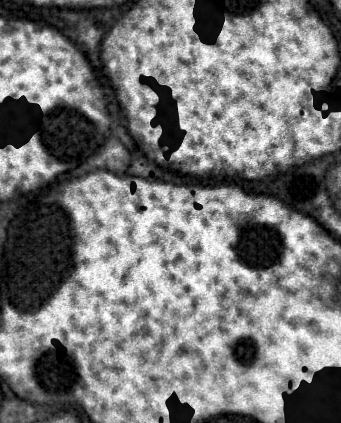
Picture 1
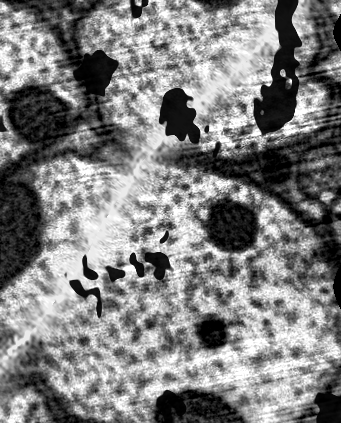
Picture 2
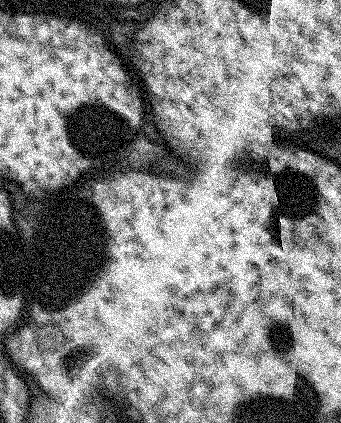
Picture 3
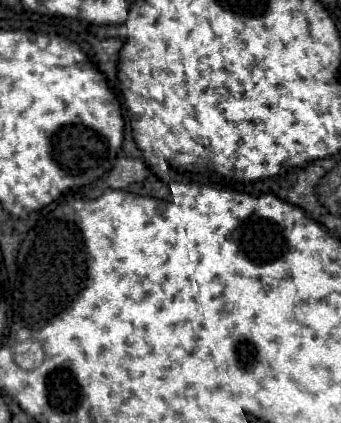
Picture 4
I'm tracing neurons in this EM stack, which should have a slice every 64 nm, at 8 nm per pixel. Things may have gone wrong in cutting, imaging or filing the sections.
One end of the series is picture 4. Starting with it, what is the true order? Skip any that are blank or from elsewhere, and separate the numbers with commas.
4, 3, 2, 1

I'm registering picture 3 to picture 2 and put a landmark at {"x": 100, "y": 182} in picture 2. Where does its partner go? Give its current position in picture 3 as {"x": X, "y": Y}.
{"x": 158, "y": 192}

